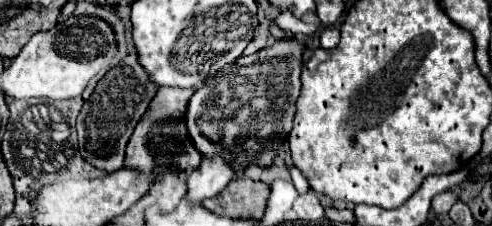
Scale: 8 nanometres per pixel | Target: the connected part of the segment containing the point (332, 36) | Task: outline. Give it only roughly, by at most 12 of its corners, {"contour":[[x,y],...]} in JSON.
{"contour":[[335,26],[321,32],[321,46],[333,50],[339,44]]}

